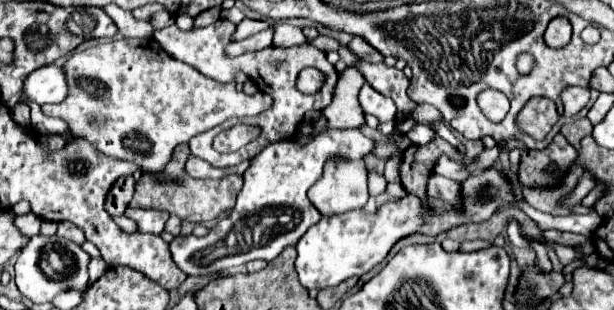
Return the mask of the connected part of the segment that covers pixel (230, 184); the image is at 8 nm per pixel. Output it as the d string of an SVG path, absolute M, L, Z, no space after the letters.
M142 175L140 181L136 183L136 193L134 199L130 201L132 207L152 207L152 209L164 209L170 211L172 215L178 215L184 221L192 223L202 223L216 219L222 211L228 211L236 203L236 195L242 185L242 175L226 175L220 181L200 181L188 177L180 185L164 185L156 183L150 175Z

